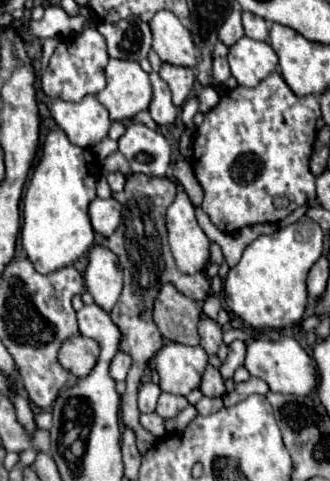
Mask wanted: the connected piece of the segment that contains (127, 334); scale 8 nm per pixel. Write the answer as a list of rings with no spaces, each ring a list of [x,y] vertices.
[[[130,174],[126,178],[126,186],[122,192],[114,194],[114,198],[122,204],[124,218],[122,224],[114,230],[114,234],[108,238],[108,248],[118,256],[120,266],[124,270],[124,290],[120,294],[118,304],[110,312],[112,322],[120,328],[122,340],[120,350],[132,356],[132,366],[126,378],[126,392],[122,394],[120,410],[122,410],[122,422],[126,428],[134,430],[138,452],[144,454],[154,446],[154,436],[142,428],[138,422],[140,410],[136,406],[136,394],[142,380],[142,374],[150,362],[150,358],[162,348],[162,334],[158,332],[154,320],[152,320],[152,302],[162,288],[162,284],[176,284],[176,288],[194,300],[204,300],[210,292],[210,280],[204,272],[196,272],[194,276],[186,276],[178,272],[172,252],[168,248],[168,236],[164,226],[166,208],[172,204],[176,194],[176,186],[170,178],[158,178],[158,176],[146,176],[146,174]]]

